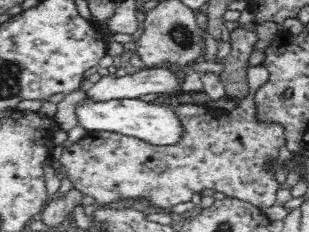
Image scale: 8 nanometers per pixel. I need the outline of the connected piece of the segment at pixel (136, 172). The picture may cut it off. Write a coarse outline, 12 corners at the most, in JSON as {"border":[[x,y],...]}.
{"border":[[250,92],[154,98],[183,133],[151,145],[85,132],[59,162],[100,204],[168,209],[205,188],[276,202],[285,130]]}

